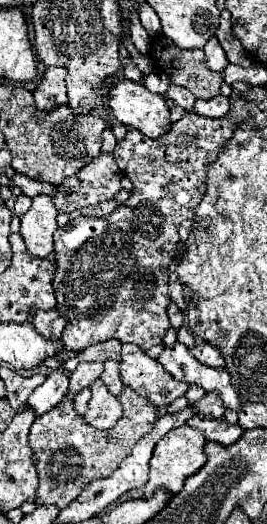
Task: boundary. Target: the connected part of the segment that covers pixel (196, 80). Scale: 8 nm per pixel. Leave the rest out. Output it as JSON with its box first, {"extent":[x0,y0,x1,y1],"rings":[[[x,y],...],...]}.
{"extent":[152,37,222,99],"rings":[[[168,37],[152,39],[154,71],[166,73],[174,85],[186,87],[198,99],[210,99],[220,95],[222,73],[206,67],[206,55],[202,49],[184,51]]]}

